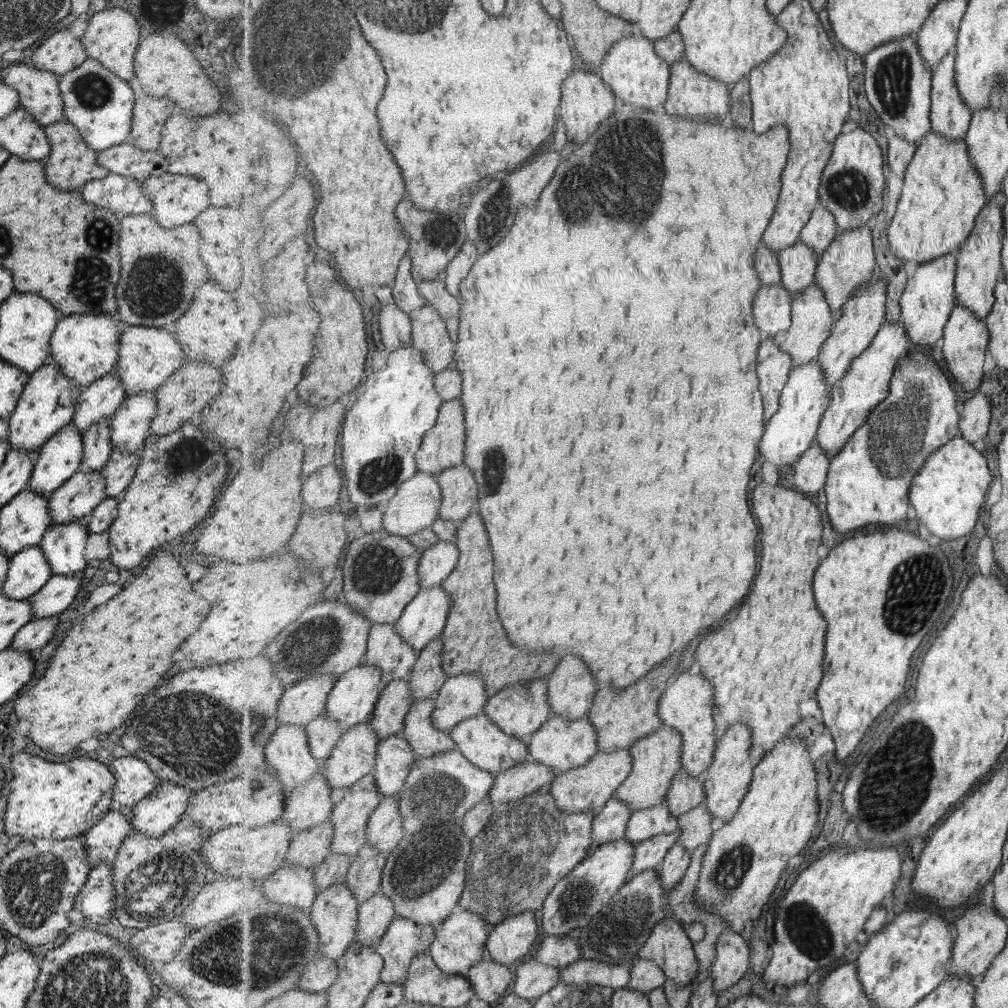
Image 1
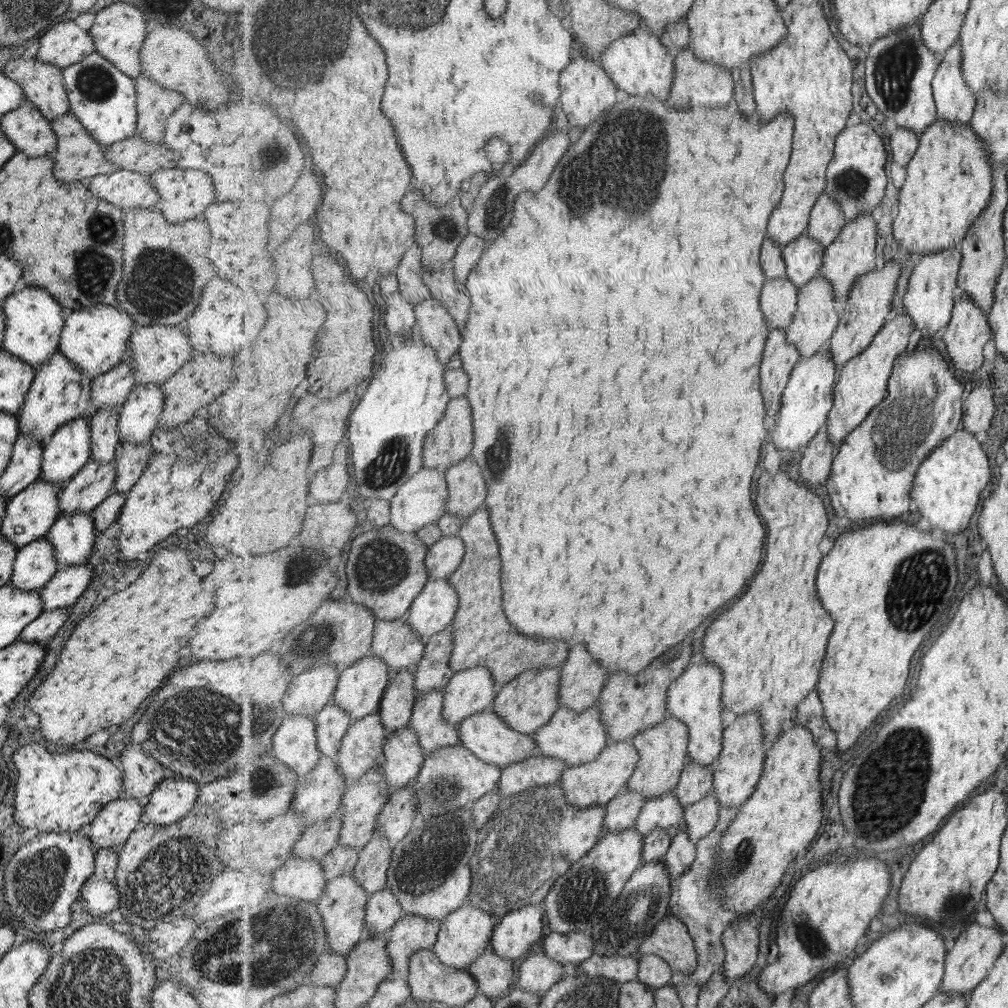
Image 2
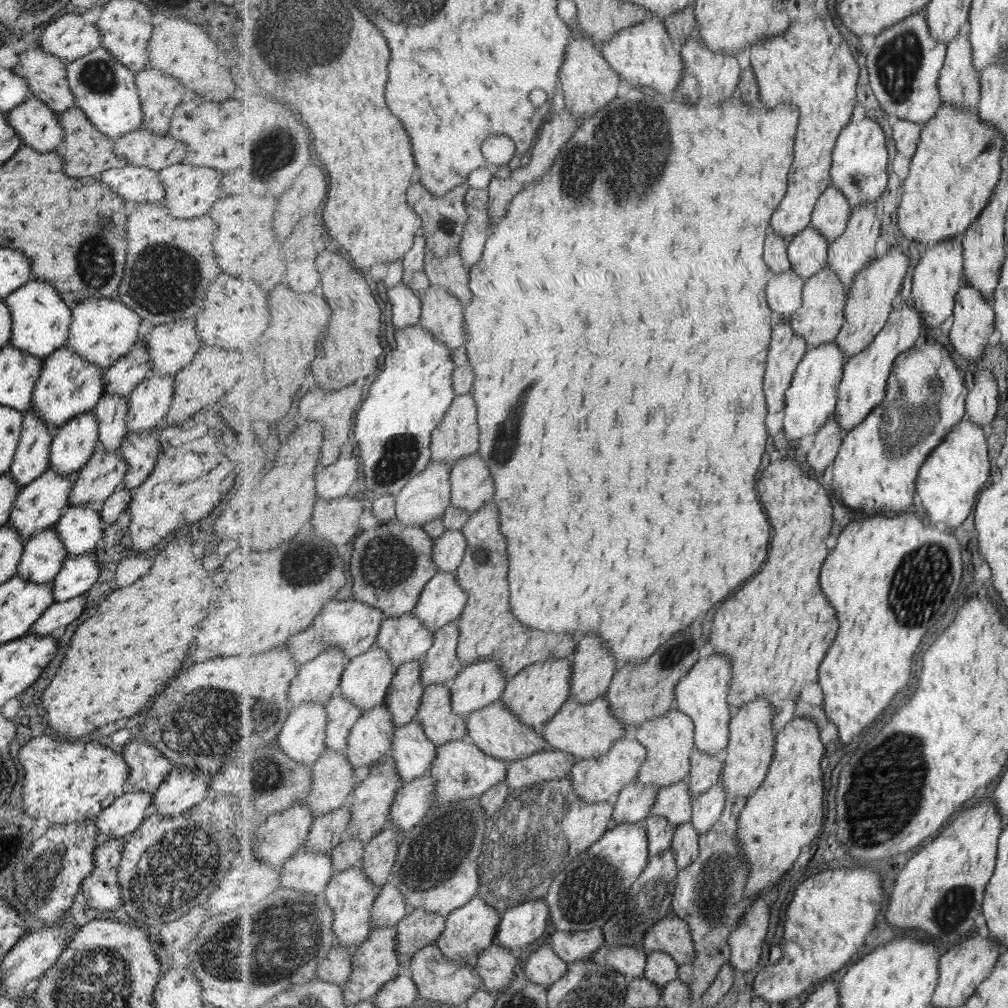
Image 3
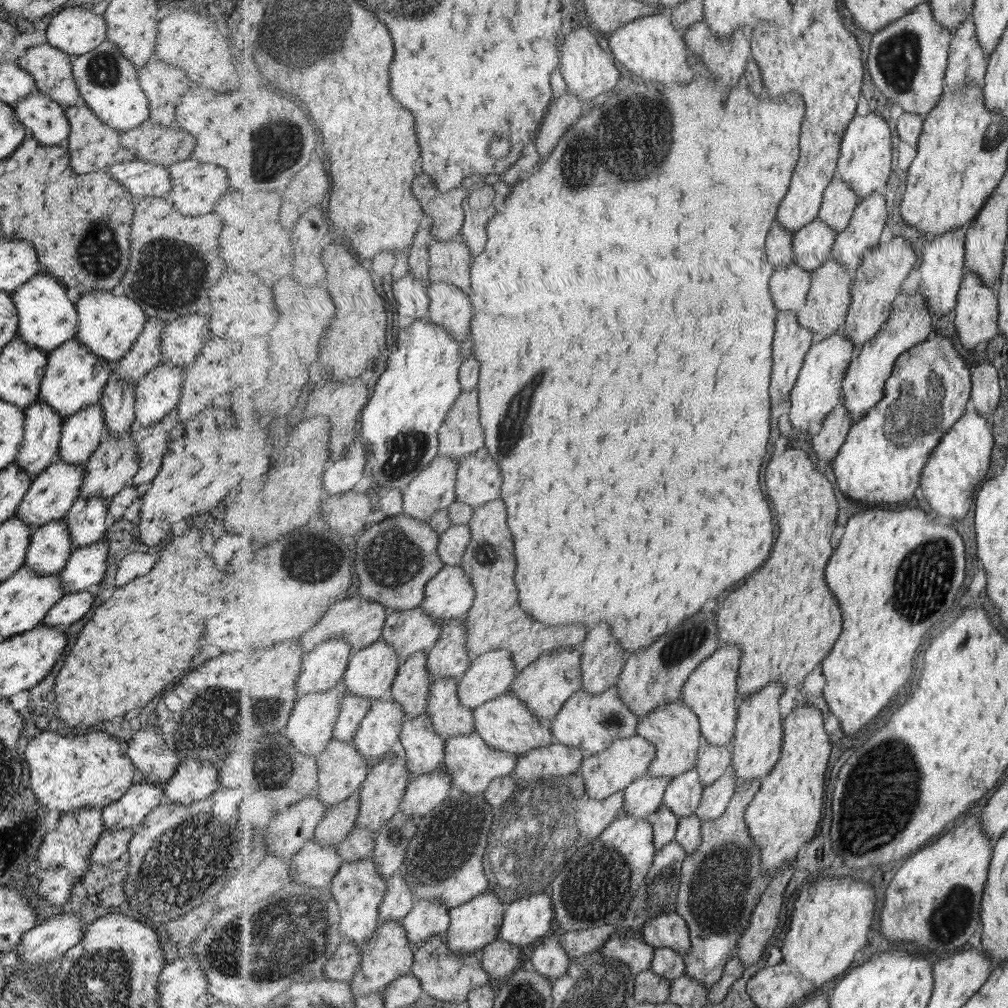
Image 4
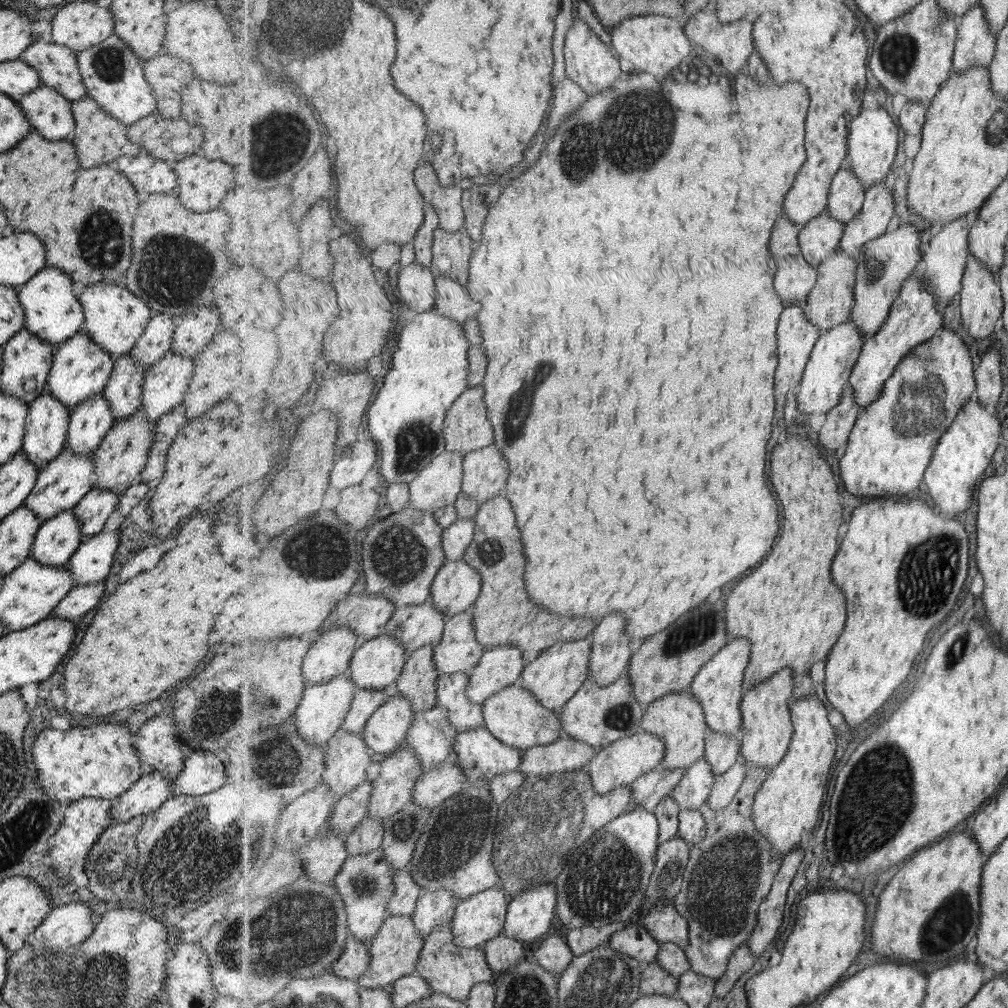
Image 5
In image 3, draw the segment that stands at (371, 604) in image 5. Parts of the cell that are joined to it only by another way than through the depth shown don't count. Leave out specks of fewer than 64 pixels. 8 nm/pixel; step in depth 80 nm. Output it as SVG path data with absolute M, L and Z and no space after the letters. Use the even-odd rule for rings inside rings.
M333 598L323 607L313 624L293 638L294 659L300 668L306 662L312 661L316 656L333 647L341 647L349 660L359 657L376 644L384 619L381 609L365 602L355 598L346 601Z

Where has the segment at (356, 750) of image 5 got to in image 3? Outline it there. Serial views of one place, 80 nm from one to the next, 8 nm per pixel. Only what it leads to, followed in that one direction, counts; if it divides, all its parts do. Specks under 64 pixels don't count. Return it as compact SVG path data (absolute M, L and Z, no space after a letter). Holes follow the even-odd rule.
M327 749L312 766L313 783L307 796L300 801L307 803L315 816L326 815L347 804L357 784L356 766L345 753Z

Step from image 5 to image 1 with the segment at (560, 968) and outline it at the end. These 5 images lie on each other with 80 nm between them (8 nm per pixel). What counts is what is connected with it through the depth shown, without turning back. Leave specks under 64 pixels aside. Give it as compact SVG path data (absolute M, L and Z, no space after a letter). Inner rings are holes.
M534 957L517 965L515 973L513 993L525 1000L536 1000L563 982L562 969L545 964Z

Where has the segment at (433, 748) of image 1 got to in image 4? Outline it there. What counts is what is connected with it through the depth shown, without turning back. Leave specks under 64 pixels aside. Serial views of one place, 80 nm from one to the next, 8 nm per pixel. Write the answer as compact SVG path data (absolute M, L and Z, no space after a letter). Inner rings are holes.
M441 677L432 681L427 712L433 727L446 741L450 737L475 733L475 710L460 701L459 678Z

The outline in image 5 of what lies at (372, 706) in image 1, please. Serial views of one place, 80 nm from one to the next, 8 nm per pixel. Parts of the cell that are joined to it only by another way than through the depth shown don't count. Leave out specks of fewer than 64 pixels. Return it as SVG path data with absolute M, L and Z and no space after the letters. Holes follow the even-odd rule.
M383 634L359 645L350 664L350 674L359 688L382 691L394 687L407 657L401 640Z

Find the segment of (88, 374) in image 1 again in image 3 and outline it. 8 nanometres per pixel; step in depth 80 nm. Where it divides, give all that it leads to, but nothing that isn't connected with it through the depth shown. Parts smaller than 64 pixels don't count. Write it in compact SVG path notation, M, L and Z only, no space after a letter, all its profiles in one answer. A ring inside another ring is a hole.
M89 297L78 303L70 310L71 323L65 347L73 349L84 361L106 369L133 346L141 320L115 298Z

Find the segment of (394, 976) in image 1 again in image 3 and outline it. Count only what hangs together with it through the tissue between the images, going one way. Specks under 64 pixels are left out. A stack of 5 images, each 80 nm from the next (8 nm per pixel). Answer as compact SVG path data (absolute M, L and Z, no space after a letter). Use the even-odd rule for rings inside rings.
M424 908L410 909L409 914L397 924L398 939L400 940L398 951L401 956L403 956L403 959L408 961L416 952L437 942L440 936L445 932L447 920L448 917L435 911L428 911Z

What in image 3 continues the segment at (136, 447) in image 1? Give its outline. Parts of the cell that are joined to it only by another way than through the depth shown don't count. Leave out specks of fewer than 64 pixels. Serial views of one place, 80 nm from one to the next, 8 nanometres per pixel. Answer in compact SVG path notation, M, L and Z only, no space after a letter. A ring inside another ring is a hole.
M174 375L145 376L127 396L126 432L149 431L166 415Z

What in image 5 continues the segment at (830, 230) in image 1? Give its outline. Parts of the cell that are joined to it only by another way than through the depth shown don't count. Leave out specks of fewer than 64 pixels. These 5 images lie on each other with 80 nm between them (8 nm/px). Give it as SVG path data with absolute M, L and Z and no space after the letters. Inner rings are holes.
M846 161L833 179L827 211L847 224L861 212L866 191L866 186Z

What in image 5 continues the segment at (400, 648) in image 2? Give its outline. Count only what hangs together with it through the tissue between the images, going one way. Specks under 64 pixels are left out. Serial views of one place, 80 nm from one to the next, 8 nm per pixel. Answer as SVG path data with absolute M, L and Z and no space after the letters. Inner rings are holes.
M429 599L421 604L397 608L385 627L385 634L401 640L410 654L425 645L436 647L443 638L447 619Z

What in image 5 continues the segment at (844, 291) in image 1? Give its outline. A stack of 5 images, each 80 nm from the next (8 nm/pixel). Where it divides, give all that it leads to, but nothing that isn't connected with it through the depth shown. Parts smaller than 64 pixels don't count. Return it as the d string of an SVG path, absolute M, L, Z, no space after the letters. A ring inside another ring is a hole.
M892 177L871 186L861 212L846 224L839 248L858 259L863 246L883 236L896 214L896 200L893 198Z

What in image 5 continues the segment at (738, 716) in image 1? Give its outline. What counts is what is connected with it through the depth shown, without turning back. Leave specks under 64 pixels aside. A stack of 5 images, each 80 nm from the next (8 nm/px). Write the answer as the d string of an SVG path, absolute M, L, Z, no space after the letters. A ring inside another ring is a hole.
M811 433L808 436L791 435L775 448L771 458L771 482L777 484L773 486L777 498L783 500L785 532L781 532L781 544L773 546L769 558L761 562L761 566L752 569L751 574L737 584L725 601L729 636L735 634L737 638L751 640L753 643L750 665L745 671L746 688L761 684L781 669L789 668L794 672L794 676L800 676L801 672L809 670L817 660L823 660L830 655L831 648L836 645L848 621L847 599L841 588L833 582L831 574L831 564L839 550L839 528L843 524L839 483L835 480L831 464L827 462L825 450L818 440L814 442L811 436Z

